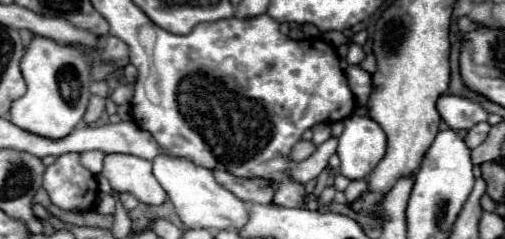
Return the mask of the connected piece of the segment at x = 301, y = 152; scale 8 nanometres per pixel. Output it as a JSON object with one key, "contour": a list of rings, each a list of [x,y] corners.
{"contour":[[[299,141],[299,143],[291,149],[289,159],[291,159],[291,161],[303,161],[303,159],[307,159],[313,151],[315,151],[315,145],[313,145],[311,141]]]}

